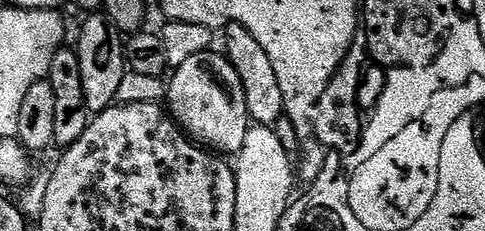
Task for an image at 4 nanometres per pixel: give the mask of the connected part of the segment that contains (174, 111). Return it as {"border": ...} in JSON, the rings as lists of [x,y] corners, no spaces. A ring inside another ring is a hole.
{"border":[[[205,52],[194,60],[185,60],[187,62],[178,68],[175,78],[170,77],[167,82],[167,110],[172,121],[176,122],[186,135],[193,130],[205,132],[205,139],[200,145],[208,148],[215,142],[215,152],[217,142],[225,142],[223,138],[231,138],[233,130],[248,132],[251,125],[244,105],[238,99],[236,102],[230,91],[230,85],[235,82],[233,66],[225,56],[217,56],[213,55],[213,52]],[[207,68],[213,68],[214,72],[207,72]]]}

